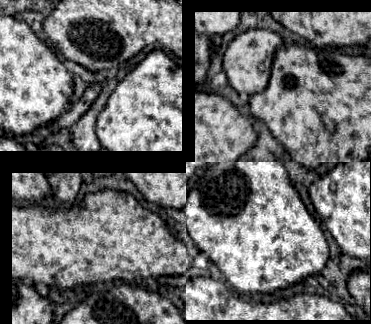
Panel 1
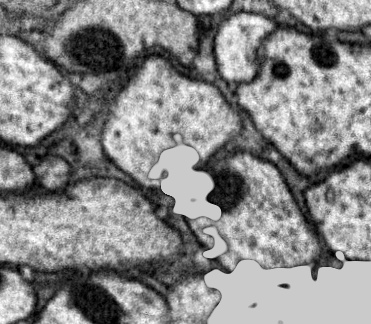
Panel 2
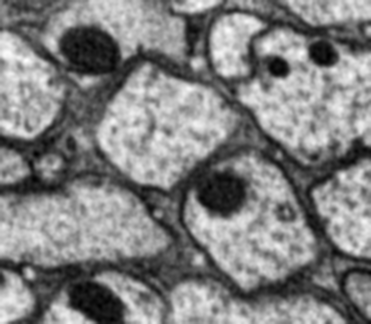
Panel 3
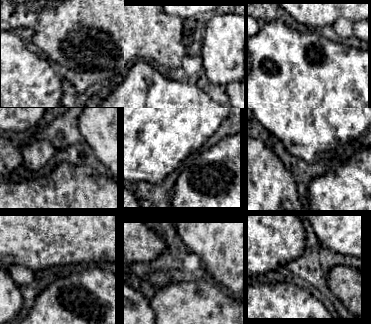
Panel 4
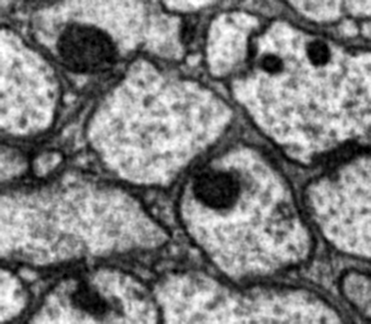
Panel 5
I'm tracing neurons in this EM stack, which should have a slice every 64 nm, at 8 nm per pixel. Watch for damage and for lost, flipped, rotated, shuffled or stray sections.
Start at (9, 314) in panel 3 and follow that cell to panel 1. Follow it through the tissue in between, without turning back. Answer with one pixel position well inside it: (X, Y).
(20, 316)

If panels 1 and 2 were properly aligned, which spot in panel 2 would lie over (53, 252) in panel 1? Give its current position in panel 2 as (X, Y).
(39, 239)

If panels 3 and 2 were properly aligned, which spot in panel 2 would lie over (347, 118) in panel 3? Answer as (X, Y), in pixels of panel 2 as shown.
(345, 122)

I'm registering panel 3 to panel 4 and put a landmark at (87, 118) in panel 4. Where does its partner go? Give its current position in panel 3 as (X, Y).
(95, 125)

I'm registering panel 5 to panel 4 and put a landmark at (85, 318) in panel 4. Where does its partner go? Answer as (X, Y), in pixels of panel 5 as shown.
(96, 317)

